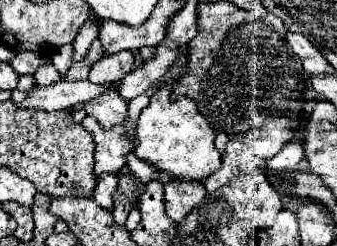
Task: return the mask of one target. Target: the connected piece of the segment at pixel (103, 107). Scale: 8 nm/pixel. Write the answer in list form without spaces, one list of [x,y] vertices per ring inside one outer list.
[[[105,93],[105,97],[85,103],[85,111],[87,115],[93,115],[103,129],[111,129],[127,121],[127,101],[119,97],[119,93]]]

